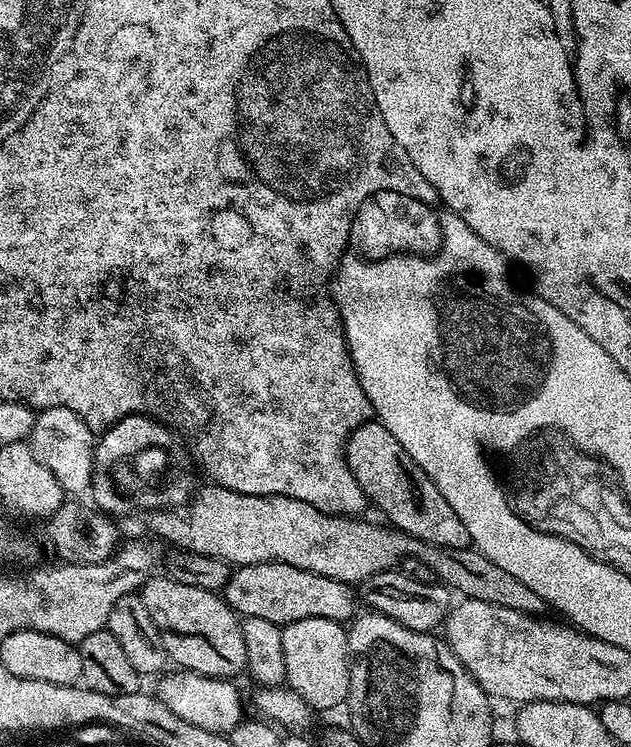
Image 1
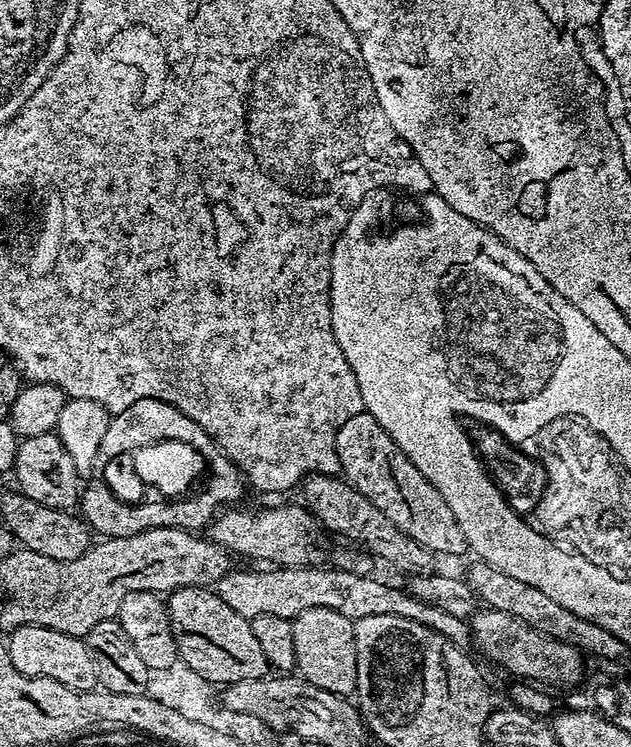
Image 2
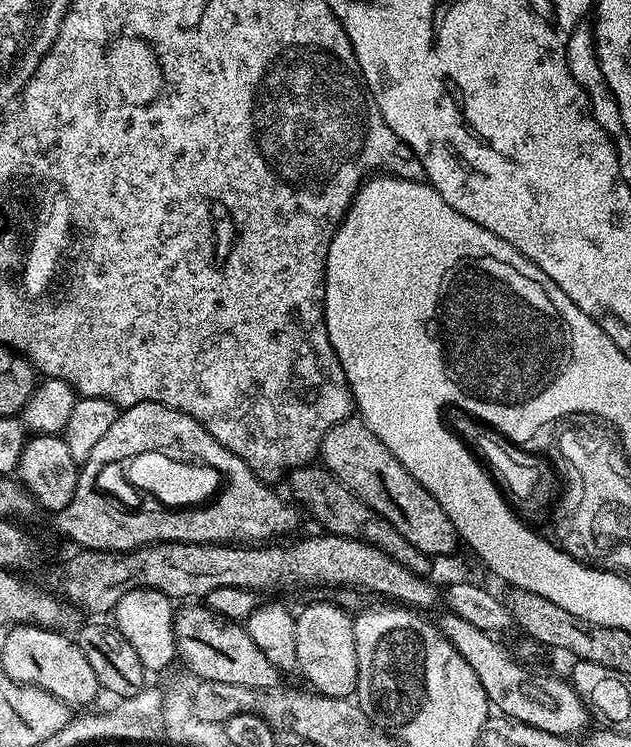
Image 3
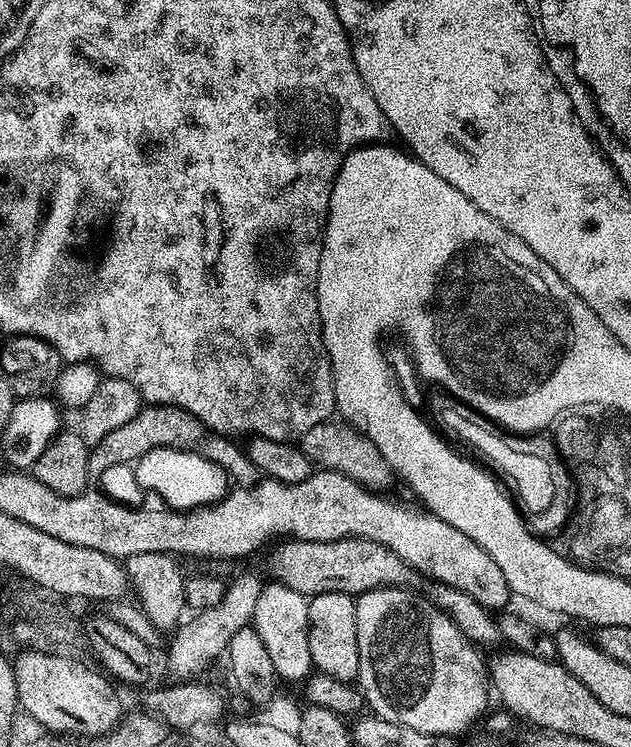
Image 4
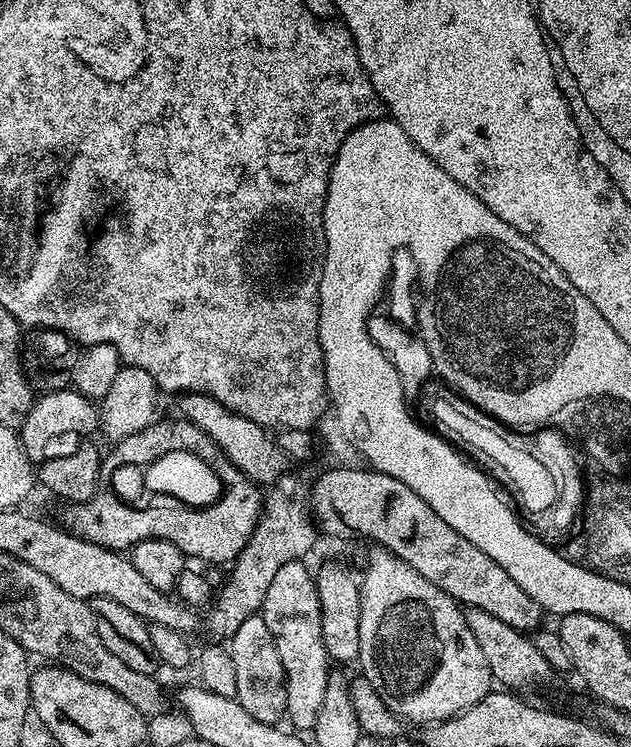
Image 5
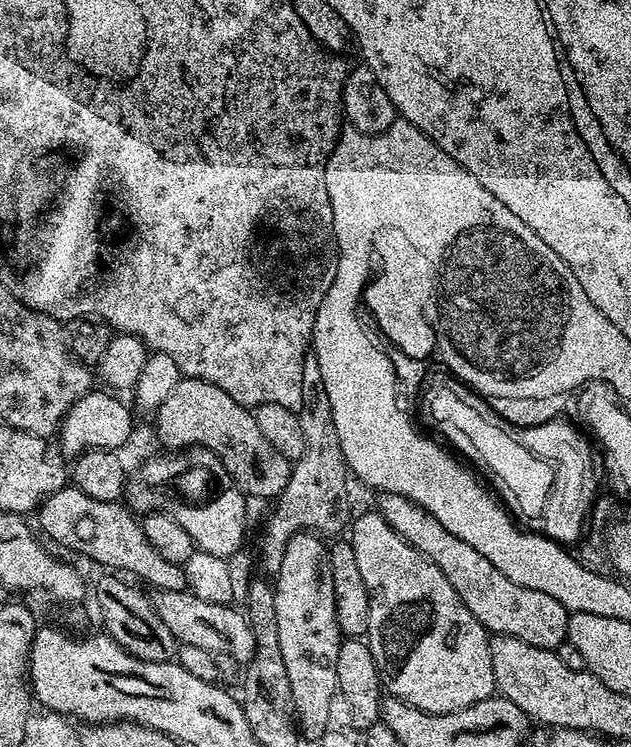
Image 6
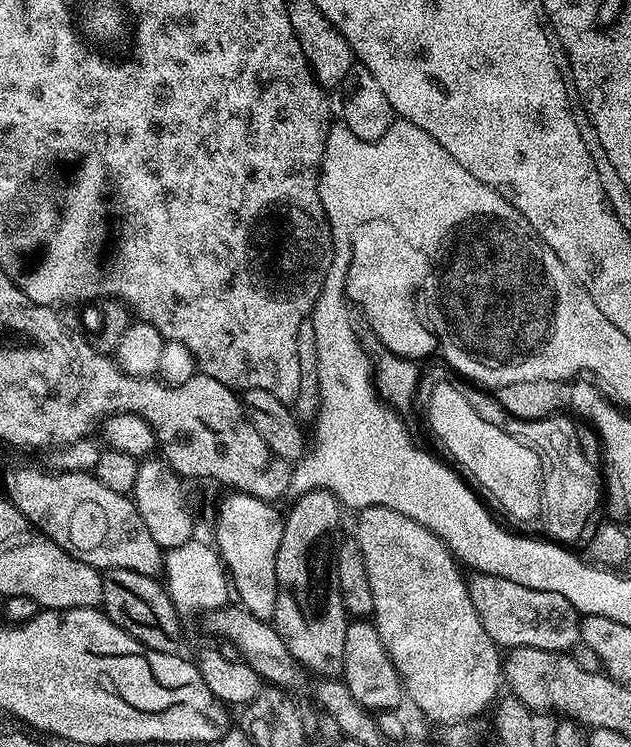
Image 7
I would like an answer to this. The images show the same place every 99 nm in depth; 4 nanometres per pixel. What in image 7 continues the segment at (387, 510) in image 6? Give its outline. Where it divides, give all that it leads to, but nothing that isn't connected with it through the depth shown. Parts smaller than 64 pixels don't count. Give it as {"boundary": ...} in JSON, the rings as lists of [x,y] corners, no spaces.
{"boundary":[[[472,574],[467,577],[466,583],[470,602],[474,602],[474,610],[493,642],[504,650],[513,648],[537,648],[547,652],[567,653],[575,644],[581,643],[580,621],[581,613],[575,606],[566,602],[562,594],[554,594],[550,590],[534,590],[530,586],[518,586],[518,582],[510,582],[510,578],[490,576],[487,574]]]}

